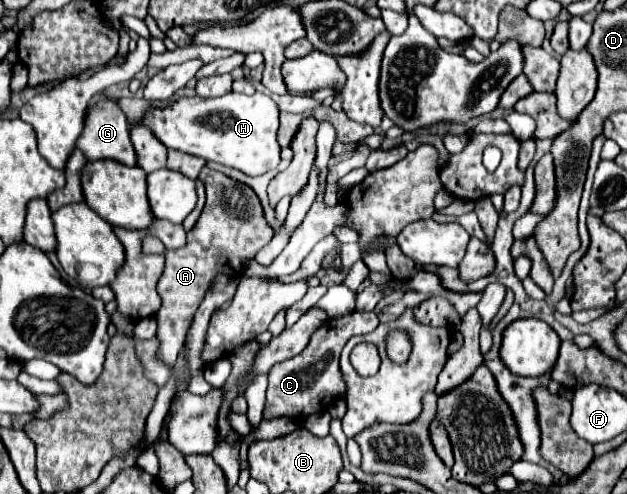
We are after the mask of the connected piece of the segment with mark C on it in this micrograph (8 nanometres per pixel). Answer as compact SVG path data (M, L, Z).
M353 311L345 317L327 319L309 339L307 347L281 363L275 363L269 371L269 387L267 387L267 405L263 411L265 419L273 417L307 417L311 413L325 411L339 395L347 389L339 371L339 355L349 337L365 335L379 325L377 315L373 311Z

